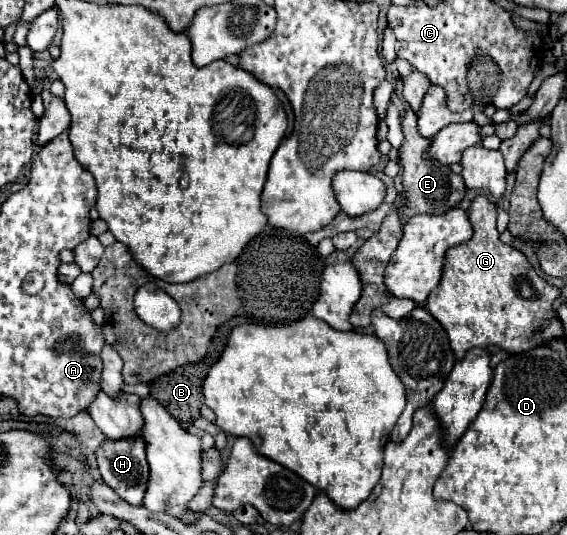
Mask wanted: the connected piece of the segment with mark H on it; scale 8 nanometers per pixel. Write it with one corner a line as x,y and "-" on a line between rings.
126,438
126,440
120,440
120,442
106,440
96,450
96,458
98,458
98,468
100,468
104,482
128,504
142,506
142,498
144,498
146,486
148,486
148,472
150,472
148,462
146,462
144,438

